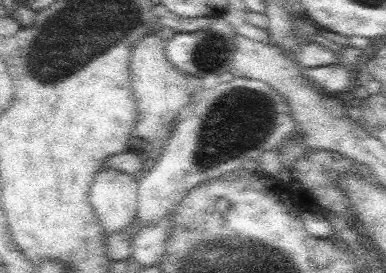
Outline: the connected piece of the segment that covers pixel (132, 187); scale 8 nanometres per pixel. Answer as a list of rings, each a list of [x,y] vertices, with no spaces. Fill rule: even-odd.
[[[100,169],[90,190],[90,201],[103,227],[104,234],[109,237],[135,221],[138,213],[138,186],[140,180],[134,174],[121,173],[117,169]]]

